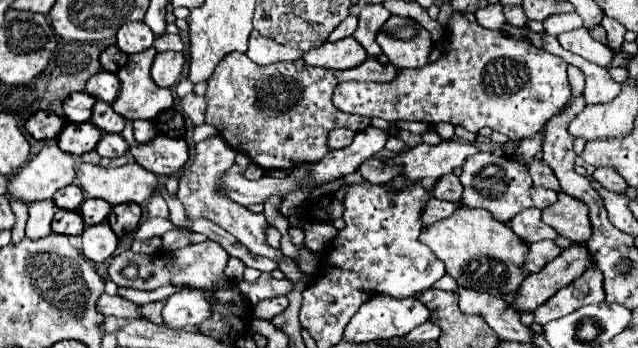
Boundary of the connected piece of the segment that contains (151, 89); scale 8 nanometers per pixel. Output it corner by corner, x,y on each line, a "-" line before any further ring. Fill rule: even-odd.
155,46
147,48
145,52
133,54
133,56
129,56
127,66
123,66
117,72
117,76
121,80
121,90
119,90
117,100
113,102
113,110
119,112
123,118
129,118
129,120
153,120
159,112
173,106
171,90
157,86
153,82
153,78
151,78
151,56
155,56
155,54
157,54

